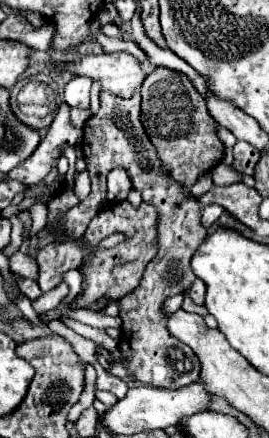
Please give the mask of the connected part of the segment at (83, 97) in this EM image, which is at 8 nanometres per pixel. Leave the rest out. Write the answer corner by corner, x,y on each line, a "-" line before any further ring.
73,76
67,84
65,84
65,102
69,106
77,106
77,108
90,108
90,91
92,87
92,79
87,76

